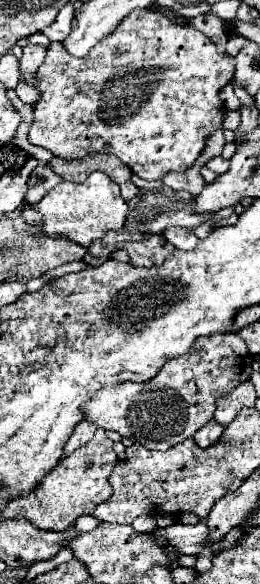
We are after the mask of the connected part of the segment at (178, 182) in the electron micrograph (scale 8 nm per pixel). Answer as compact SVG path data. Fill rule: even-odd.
M197 158L197 162L189 170L185 170L185 172L169 172L167 176L163 176L161 182L165 186L173 188L173 190L187 190L191 194L199 194L203 190L203 186L205 186L205 180L201 178L199 170L205 164L207 164L207 160Z

